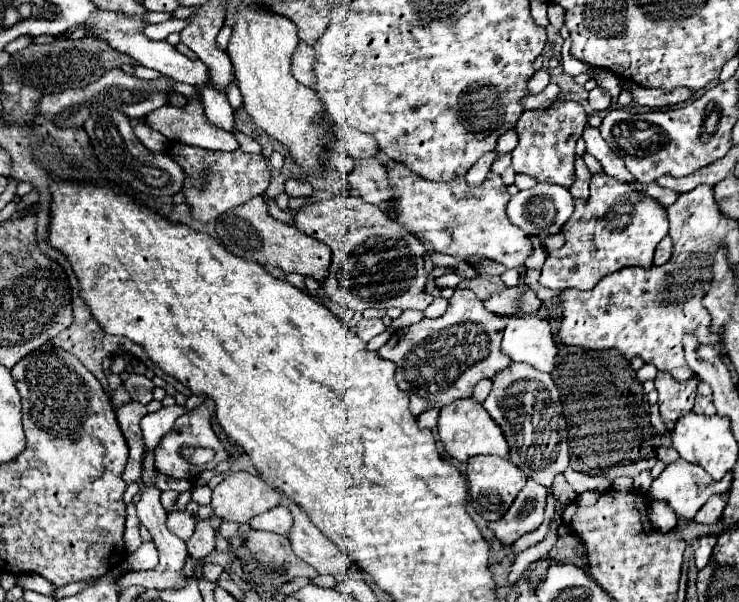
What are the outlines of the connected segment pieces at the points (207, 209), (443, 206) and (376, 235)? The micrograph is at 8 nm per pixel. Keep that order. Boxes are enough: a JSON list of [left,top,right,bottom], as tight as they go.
[[168,144,270,224],[376,152,532,268],[294,194,434,312]]

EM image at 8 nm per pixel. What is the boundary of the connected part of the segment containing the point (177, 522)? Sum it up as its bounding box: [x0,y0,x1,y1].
[168,512,196,540]

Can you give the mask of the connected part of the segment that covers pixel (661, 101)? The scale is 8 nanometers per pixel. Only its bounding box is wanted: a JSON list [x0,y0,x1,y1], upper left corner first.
[622,82,692,110]

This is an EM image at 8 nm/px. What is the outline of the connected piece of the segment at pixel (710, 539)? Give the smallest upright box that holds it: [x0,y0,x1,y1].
[694,532,716,570]

